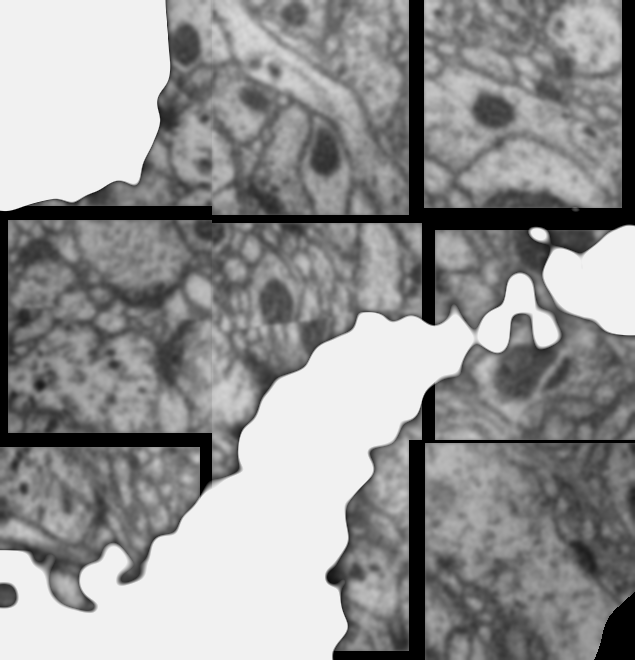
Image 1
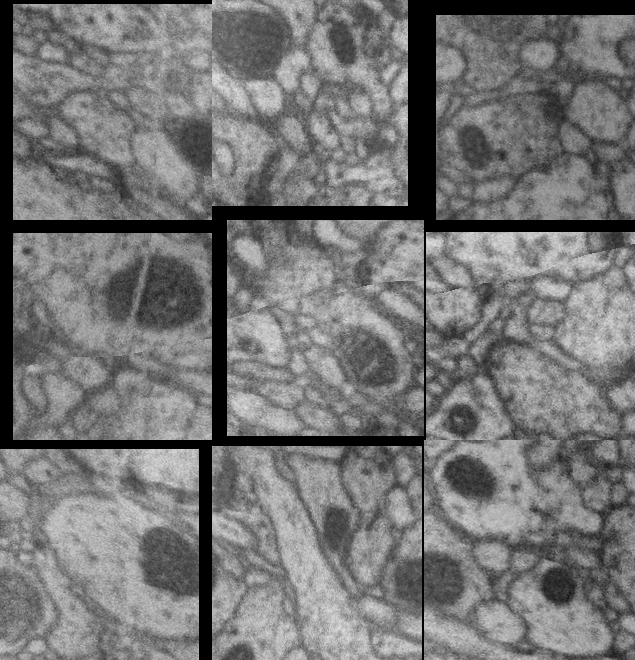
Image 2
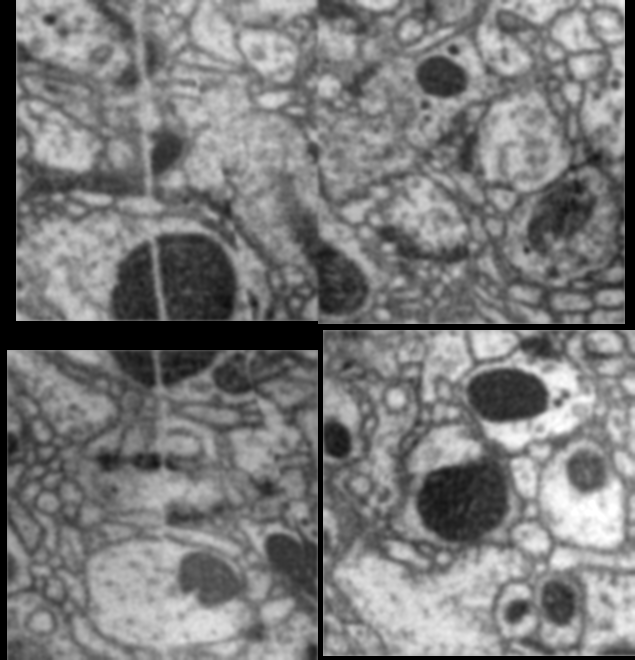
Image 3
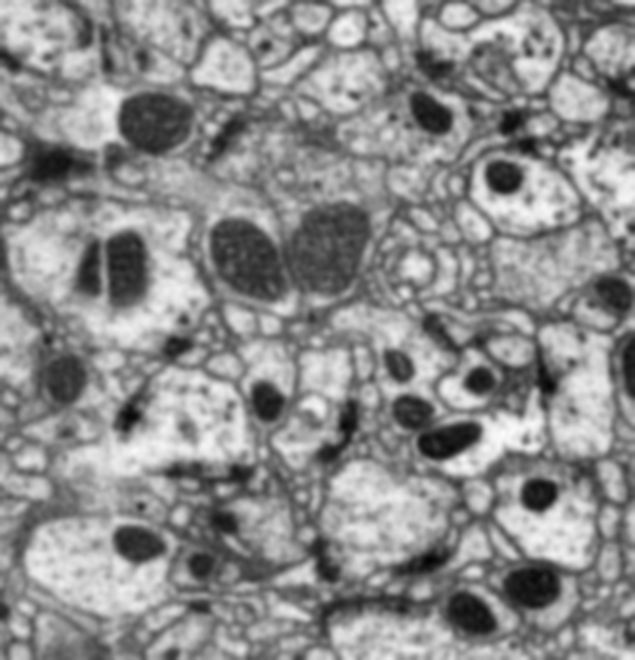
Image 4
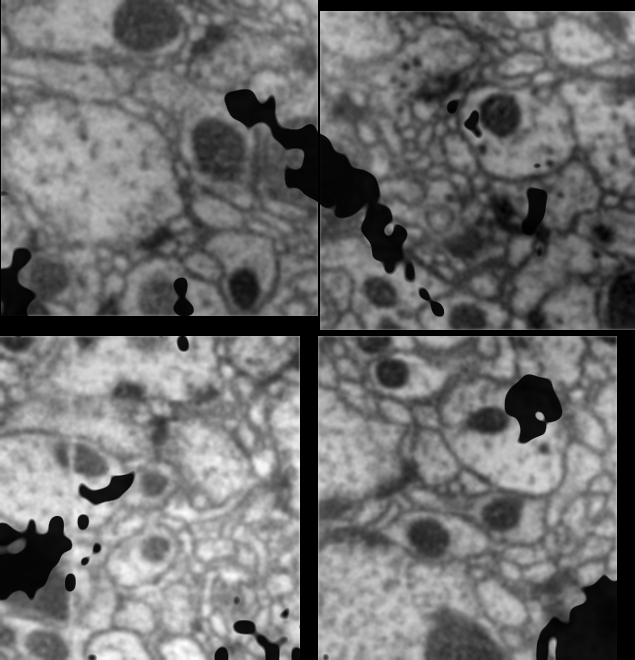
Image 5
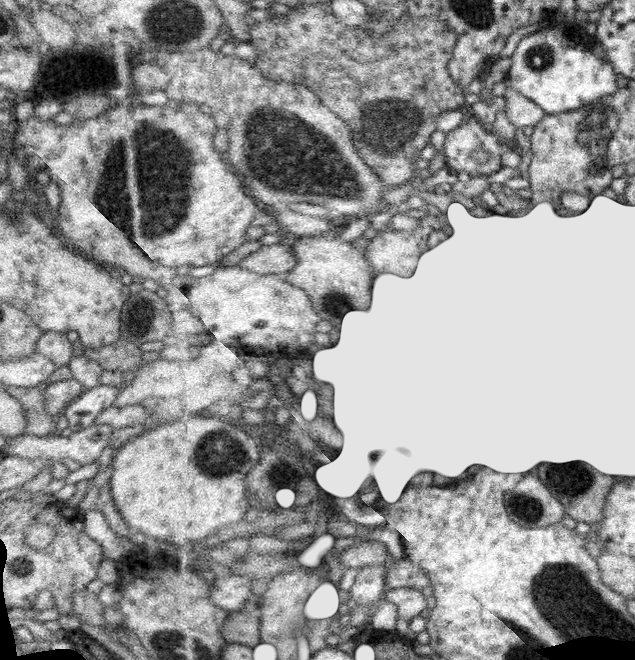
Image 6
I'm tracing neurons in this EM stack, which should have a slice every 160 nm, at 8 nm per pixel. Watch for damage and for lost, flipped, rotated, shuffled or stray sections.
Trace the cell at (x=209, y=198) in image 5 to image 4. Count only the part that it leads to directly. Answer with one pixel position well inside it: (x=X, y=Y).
(x=240, y=320)

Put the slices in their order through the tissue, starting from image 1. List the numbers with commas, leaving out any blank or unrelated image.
1, 2, 3, 6, 4, 5

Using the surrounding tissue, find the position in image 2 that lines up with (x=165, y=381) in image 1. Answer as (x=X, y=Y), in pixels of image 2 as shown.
(x=443, y=263)

